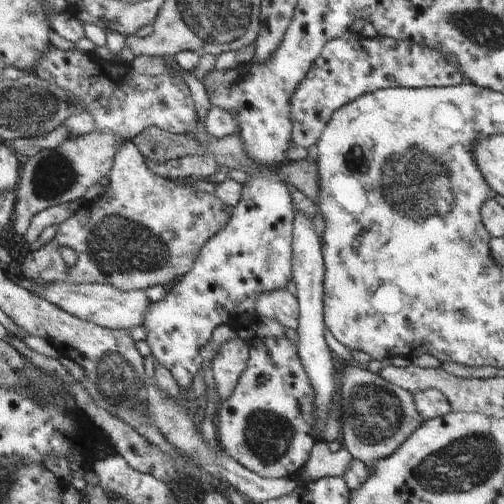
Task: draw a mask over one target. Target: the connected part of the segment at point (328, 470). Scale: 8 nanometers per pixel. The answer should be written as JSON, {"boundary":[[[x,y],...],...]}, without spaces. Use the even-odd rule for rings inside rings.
{"boundary":[[[317,440],[309,450],[307,462],[296,472],[293,479],[302,484],[325,477],[342,477],[351,460],[352,456],[343,447],[331,452],[325,441]]]}

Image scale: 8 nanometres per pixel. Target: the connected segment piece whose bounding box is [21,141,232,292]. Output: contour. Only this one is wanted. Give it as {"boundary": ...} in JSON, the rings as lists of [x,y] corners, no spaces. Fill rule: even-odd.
{"boundary":[[[133,141],[125,142],[119,148],[106,193],[100,199],[83,205],[73,218],[58,224],[55,237],[49,243],[26,254],[21,266],[24,276],[46,287],[56,282],[99,283],[110,284],[123,292],[133,292],[173,284],[177,278],[183,278],[191,271],[201,247],[232,218],[232,207],[223,207],[213,192],[199,195],[185,185],[177,184],[175,179],[157,176],[147,167],[143,157]]]}

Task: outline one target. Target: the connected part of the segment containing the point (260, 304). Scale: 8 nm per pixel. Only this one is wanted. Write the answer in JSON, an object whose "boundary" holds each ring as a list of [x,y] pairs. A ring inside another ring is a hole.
{"boundary":[[[275,288],[271,292],[261,292],[261,296],[257,296],[255,304],[256,316],[263,316],[271,320],[275,320],[281,326],[297,330],[297,302],[293,296],[285,288]]]}

